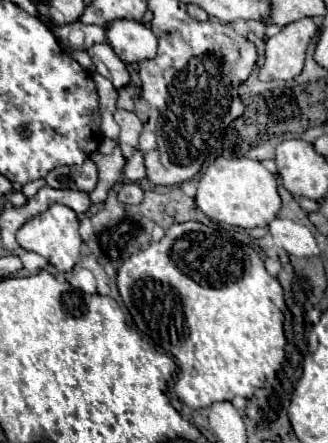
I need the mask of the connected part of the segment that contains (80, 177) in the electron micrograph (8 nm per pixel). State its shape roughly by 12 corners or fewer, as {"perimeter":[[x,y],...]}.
{"perimeter":[[82,165],[56,167],[46,175],[54,189],[94,191],[98,167]]}

